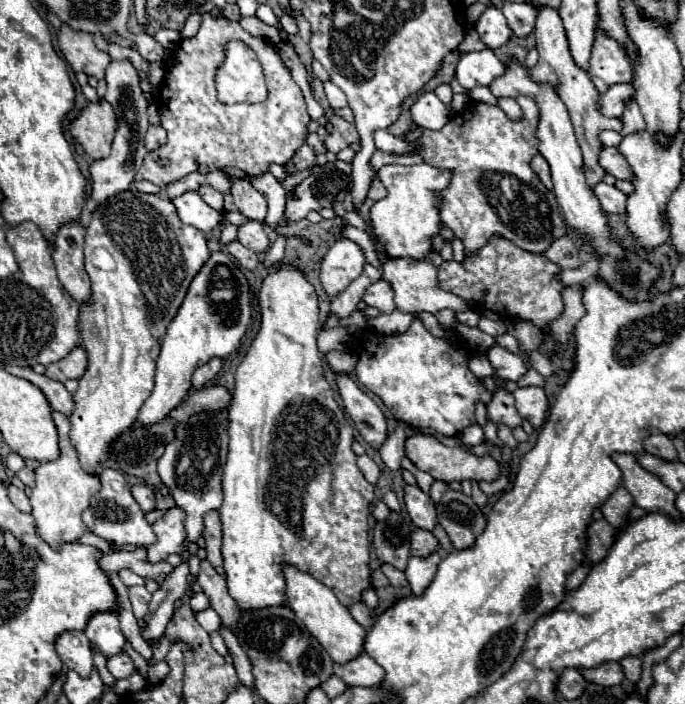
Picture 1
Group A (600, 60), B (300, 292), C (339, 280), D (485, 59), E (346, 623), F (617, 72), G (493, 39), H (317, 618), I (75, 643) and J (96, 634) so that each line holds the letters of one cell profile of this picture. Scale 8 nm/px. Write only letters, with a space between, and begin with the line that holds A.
A F
B
C
D
E H
G
I
J

